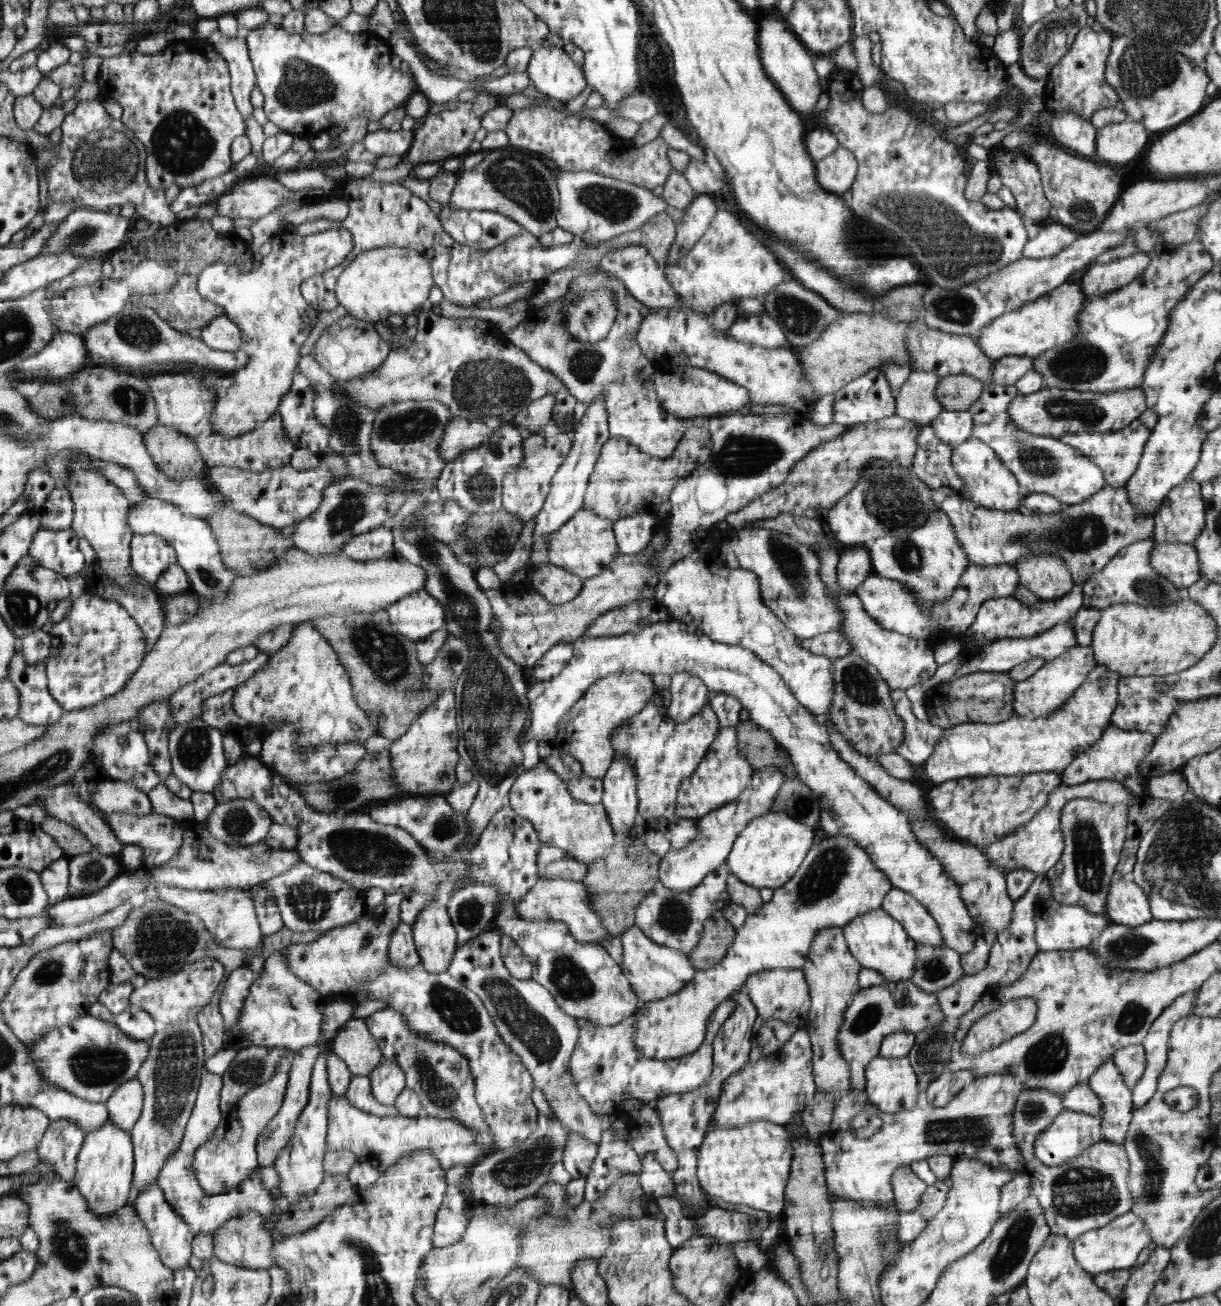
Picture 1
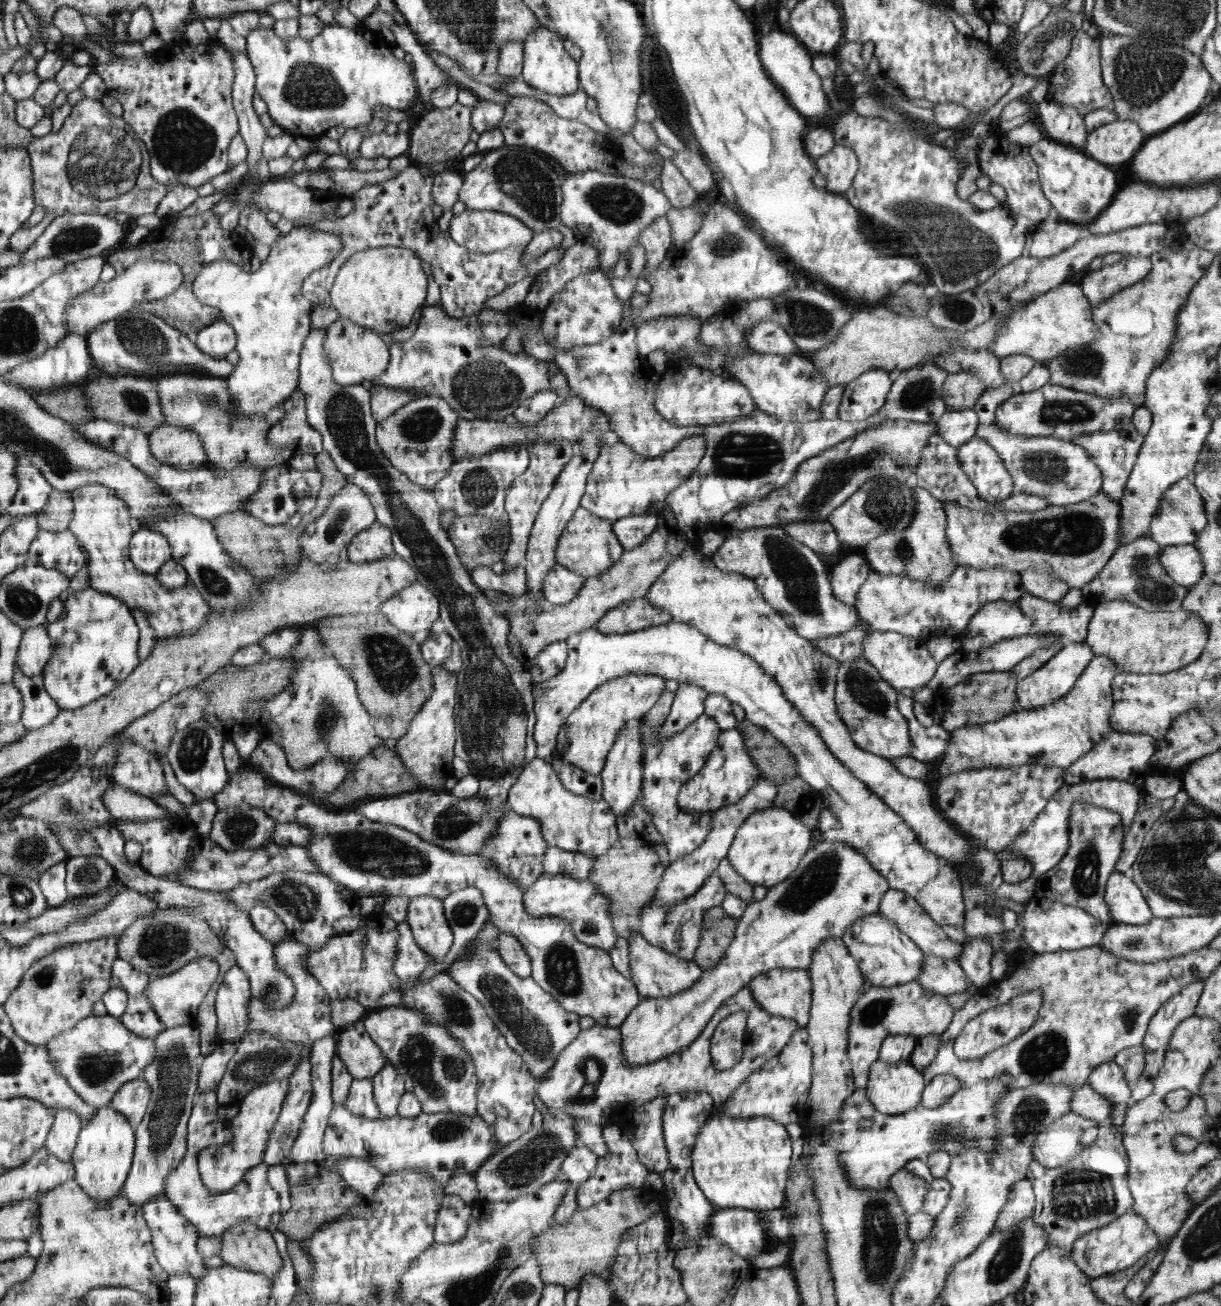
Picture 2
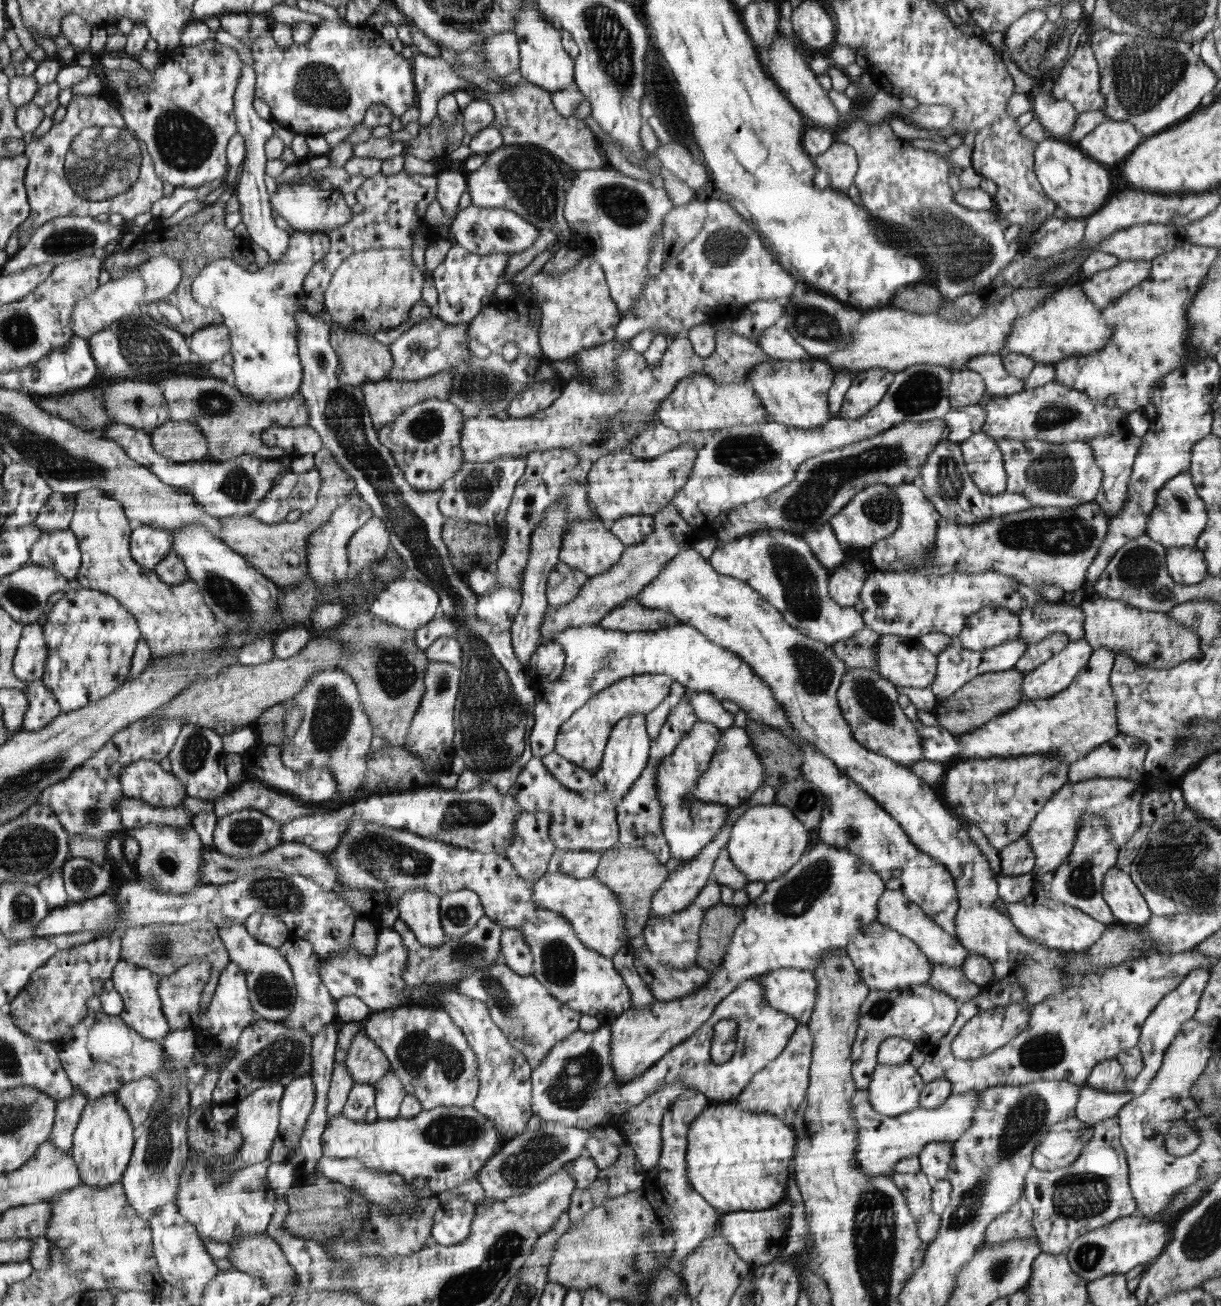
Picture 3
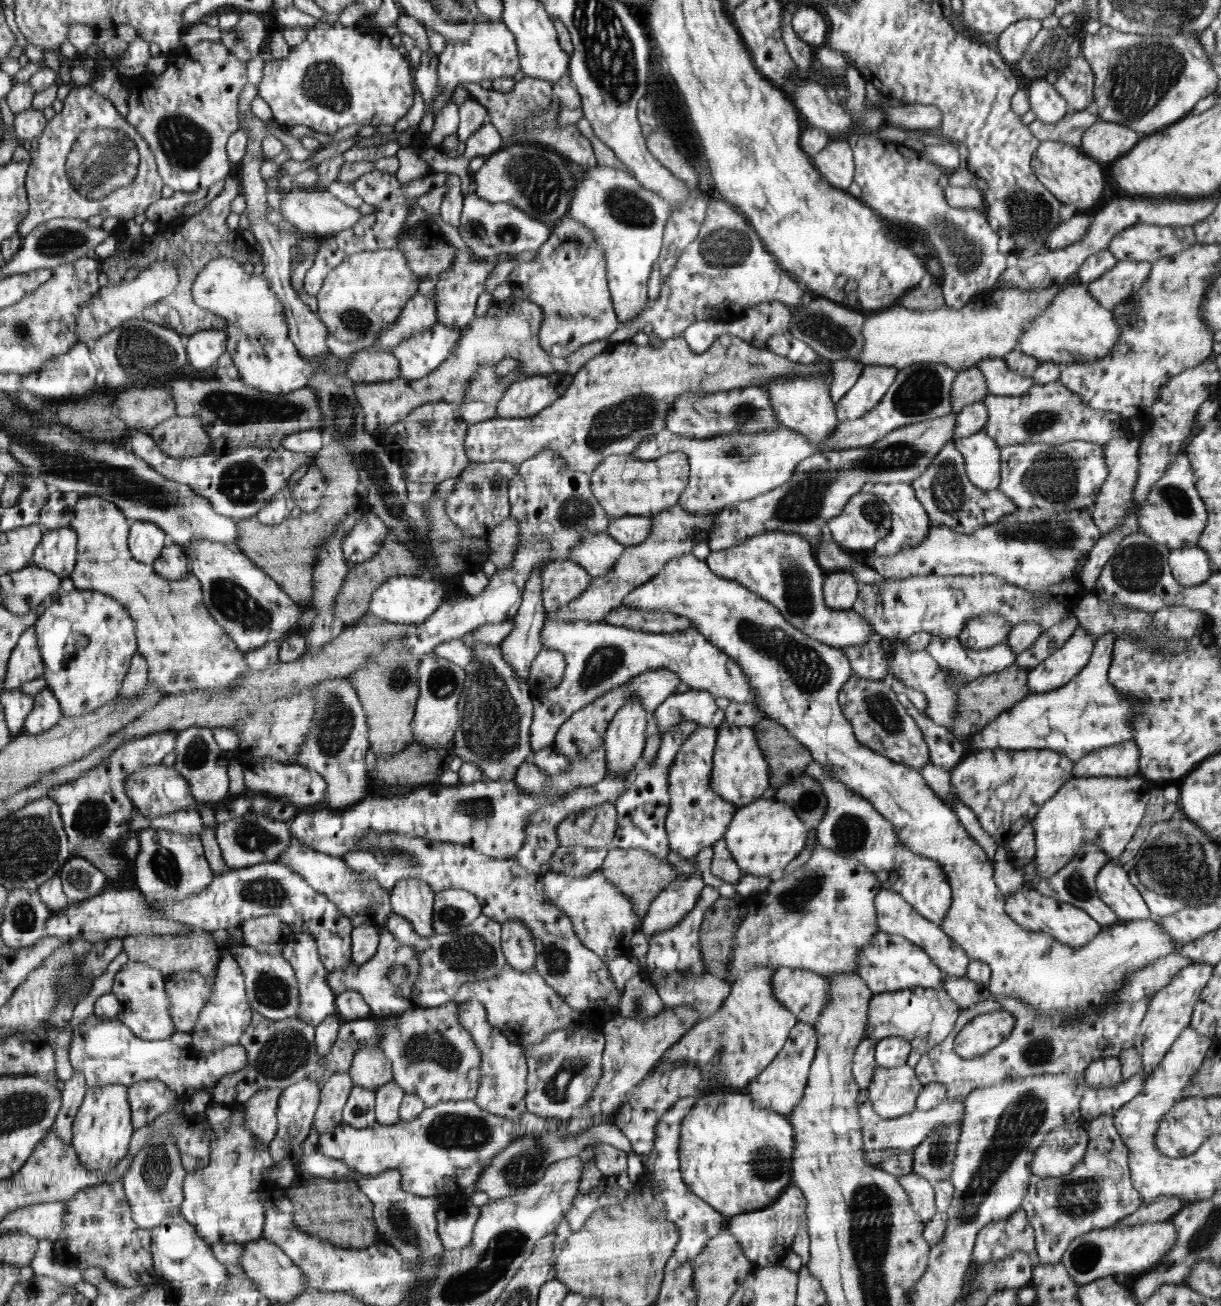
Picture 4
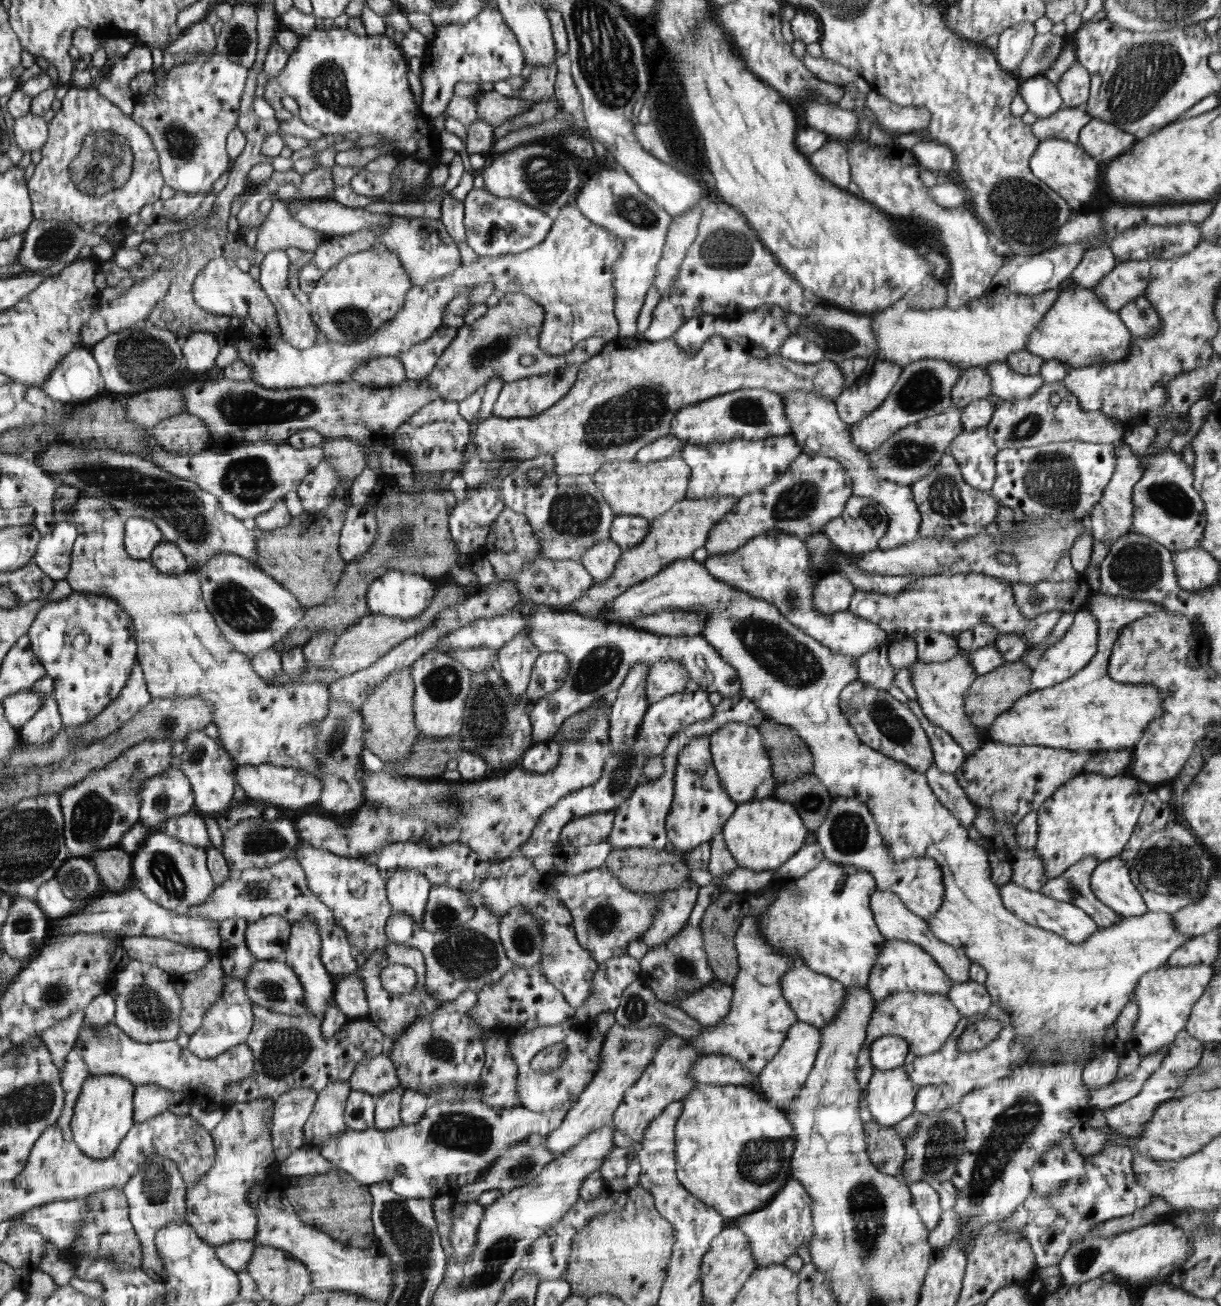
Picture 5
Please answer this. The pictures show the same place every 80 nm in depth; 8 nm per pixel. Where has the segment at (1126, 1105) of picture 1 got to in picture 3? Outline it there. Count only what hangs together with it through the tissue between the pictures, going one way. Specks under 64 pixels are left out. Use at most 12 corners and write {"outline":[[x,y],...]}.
{"outline":[[1116,1059],[1099,1062],[1087,1076],[1090,1087],[1109,1093],[1128,1091]]}

